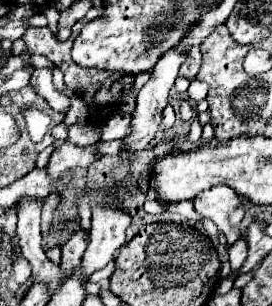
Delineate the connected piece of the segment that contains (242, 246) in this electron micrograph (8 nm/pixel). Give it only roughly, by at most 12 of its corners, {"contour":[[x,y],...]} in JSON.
{"contour":[[246,239],[228,247],[232,269],[242,267],[248,257]]}

